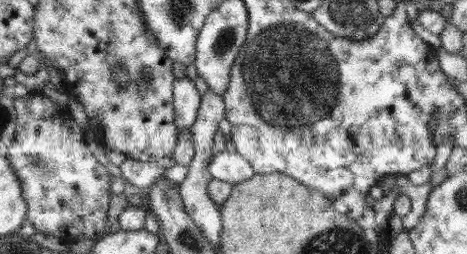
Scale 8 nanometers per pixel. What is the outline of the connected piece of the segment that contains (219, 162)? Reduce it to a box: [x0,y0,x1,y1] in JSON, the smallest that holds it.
[206,149,254,184]

